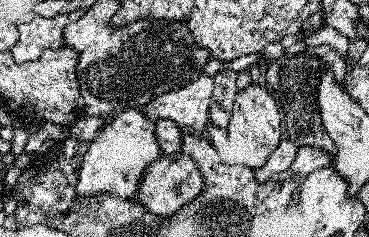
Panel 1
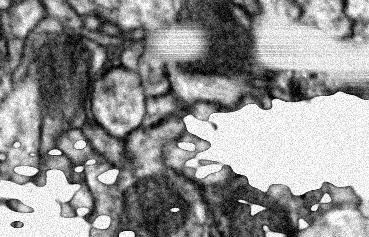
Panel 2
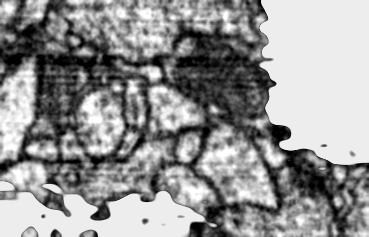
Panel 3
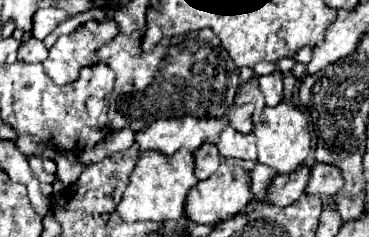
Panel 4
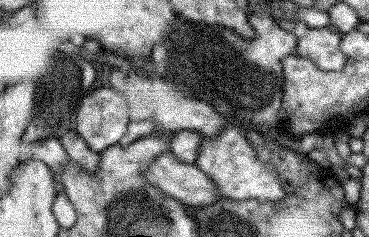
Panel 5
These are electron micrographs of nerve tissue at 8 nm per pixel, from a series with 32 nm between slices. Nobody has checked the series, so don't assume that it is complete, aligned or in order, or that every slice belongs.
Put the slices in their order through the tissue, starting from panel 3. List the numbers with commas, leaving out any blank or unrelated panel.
3, 1, 5, 2, 4

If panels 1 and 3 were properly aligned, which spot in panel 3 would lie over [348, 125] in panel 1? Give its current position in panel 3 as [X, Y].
[7, 116]

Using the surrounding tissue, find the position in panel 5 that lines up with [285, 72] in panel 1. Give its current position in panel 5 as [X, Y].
[74, 72]

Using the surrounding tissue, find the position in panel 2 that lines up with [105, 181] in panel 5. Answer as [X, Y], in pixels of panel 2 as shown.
[126, 167]

